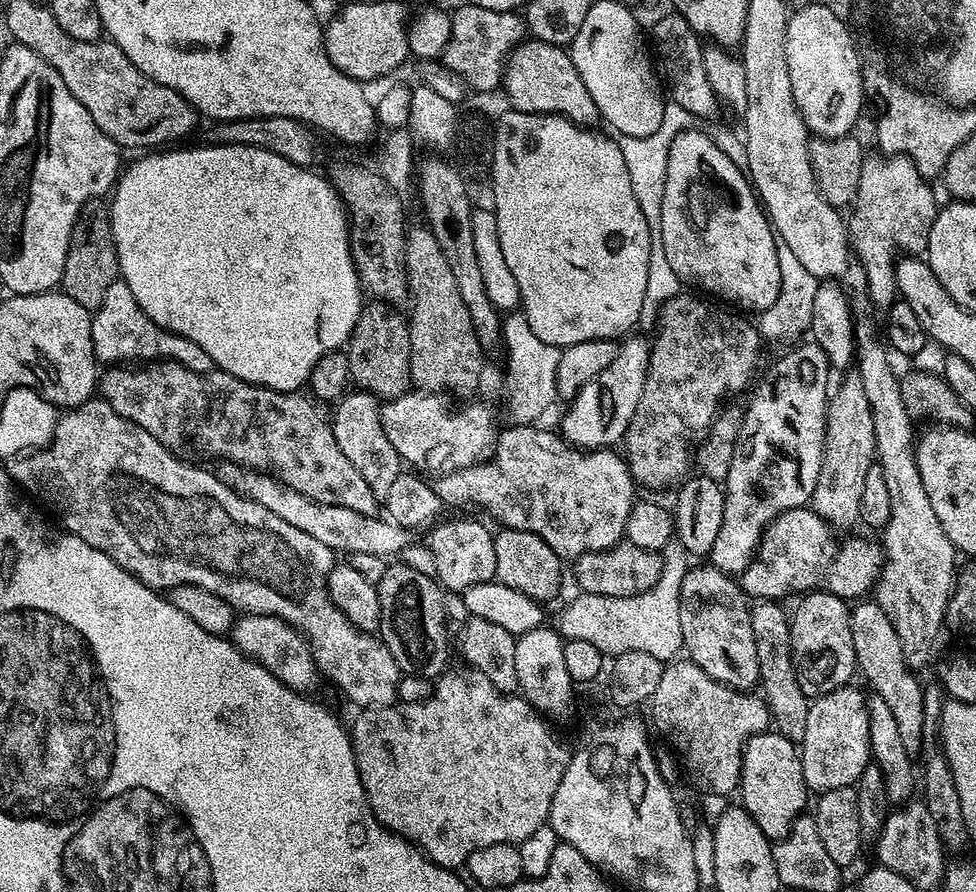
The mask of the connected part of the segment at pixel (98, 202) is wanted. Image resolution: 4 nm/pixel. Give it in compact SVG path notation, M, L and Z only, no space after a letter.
M103 196L90 198L82 206L70 234L70 246L66 250L66 266L62 291L78 306L95 310L103 305L110 284L120 275L120 263L116 253L116 243L112 233L112 213L110 204Z

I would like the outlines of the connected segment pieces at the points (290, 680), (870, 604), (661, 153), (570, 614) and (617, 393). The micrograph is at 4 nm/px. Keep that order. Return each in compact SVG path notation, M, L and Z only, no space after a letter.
M241 615L232 626L230 639L237 650L246 654L252 660L257 660L278 682L282 682L290 690L301 694L311 693L316 684L318 669L314 658L310 654L308 644L300 633L291 628L284 620L276 616L249 616Z
M864 598L851 605L850 638L854 641L854 654L859 675L864 675L871 691L886 702L893 718L898 721L898 731L906 750L916 754L923 749L923 696L922 681L917 673L909 668L902 654L902 642L898 642L898 630L894 630L894 622L886 618L886 610L878 606L875 599Z
M671 102L665 103L662 123L659 131L645 136L620 136L618 143L622 150L622 159L626 162L626 174L630 174L630 186L634 190L634 198L638 198L638 207L642 210L642 218L650 228L654 239L650 242L650 270L646 274L646 298L642 298L642 317L656 318L660 315L660 307L670 298L681 295L682 281L670 267L666 258L666 250L662 242L656 238L660 234L660 219L662 218L662 194L666 194L666 158L670 152L669 141L683 129L693 127L693 116L682 106Z
M673 539L665 545L662 555L664 565L658 582L650 590L637 596L614 598L613 596L589 596L576 594L576 597L560 612L558 631L564 640L590 642L605 657L614 658L626 654L626 650L646 650L654 658L672 662L681 655L684 639L680 621L680 594L682 578L690 567L690 557L686 546Z
M629 334L617 343L614 362L610 362L610 366L606 366L606 370L602 370L602 374L598 374L590 382L586 382L586 386L582 390L578 390L575 398L565 407L568 409L565 410L564 417L560 420L558 432L572 447L581 450L608 450L623 441L624 431L628 428L630 418L634 416L634 410L638 408L638 398L642 396L642 386L646 384L646 370L652 349L647 335L645 337L636 335Z

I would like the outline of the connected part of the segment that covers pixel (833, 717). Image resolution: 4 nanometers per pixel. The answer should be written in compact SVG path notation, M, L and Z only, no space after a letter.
M852 687L836 688L815 697L808 705L806 734L798 741L798 751L809 793L853 787L872 760L868 701L865 693Z

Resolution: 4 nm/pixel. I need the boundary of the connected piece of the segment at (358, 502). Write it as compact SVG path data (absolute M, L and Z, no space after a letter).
M170 359L148 362L143 366L145 368L105 367L98 380L98 392L107 404L122 414L122 418L142 426L146 434L153 436L169 452L180 454L183 448L193 448L204 456L213 456L216 462L228 460L232 464L241 464L243 468L266 472L314 502L341 504L346 506L346 510L356 510L358 514L377 515L378 498L370 486L366 486L366 478L362 478L362 474L350 466L346 454L338 450L331 423L320 417L315 408L317 405L307 395L300 396L304 394L299 391L270 390L219 370L191 372L183 363Z

